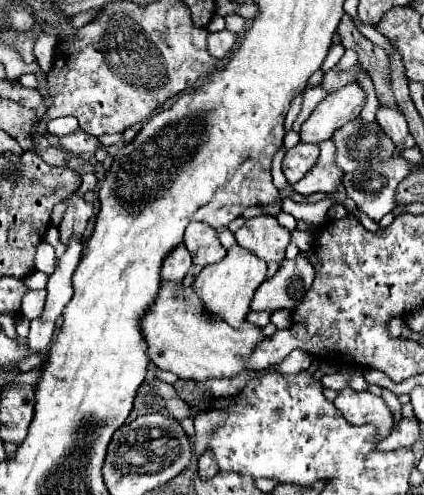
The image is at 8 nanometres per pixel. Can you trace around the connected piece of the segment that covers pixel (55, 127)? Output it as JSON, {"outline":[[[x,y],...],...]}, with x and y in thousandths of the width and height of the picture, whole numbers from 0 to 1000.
{"outline":[[[144,234],[144,238],[116,242],[111,259],[116,259],[116,271],[125,271],[125,275],[158,275],[158,271],[182,267],[186,251],[182,251],[177,234]]]}

